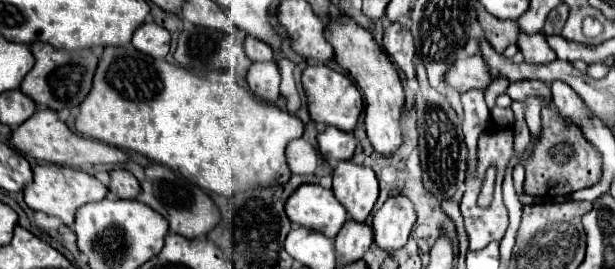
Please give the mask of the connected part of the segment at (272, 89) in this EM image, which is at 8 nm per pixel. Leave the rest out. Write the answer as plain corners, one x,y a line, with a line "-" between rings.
274,61
252,63
246,81
256,97
262,97
270,103
276,103
280,99
280,71

